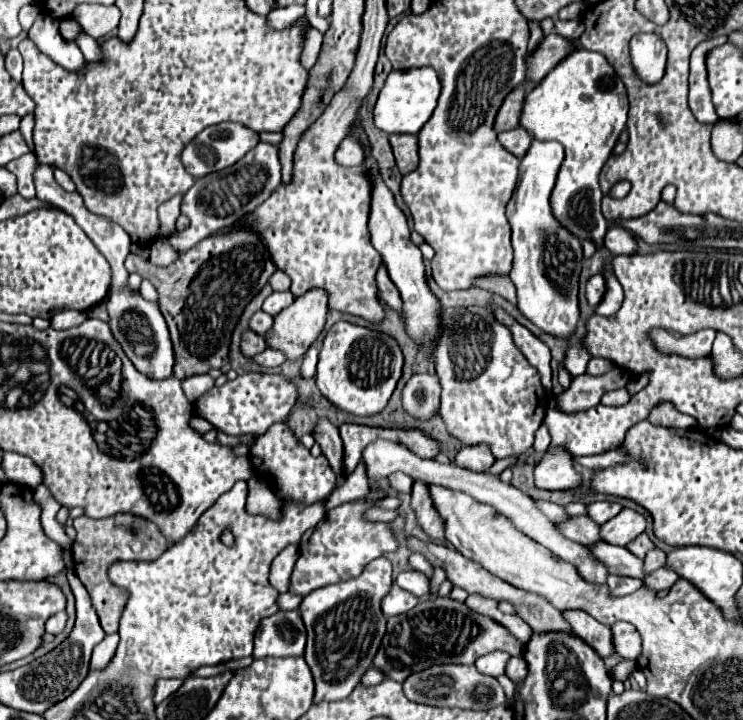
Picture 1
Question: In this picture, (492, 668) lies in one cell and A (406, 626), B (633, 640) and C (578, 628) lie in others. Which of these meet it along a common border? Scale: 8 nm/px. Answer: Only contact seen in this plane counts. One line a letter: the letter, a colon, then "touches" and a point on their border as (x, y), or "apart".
A: touches (493, 651)
B: apart
C: apart

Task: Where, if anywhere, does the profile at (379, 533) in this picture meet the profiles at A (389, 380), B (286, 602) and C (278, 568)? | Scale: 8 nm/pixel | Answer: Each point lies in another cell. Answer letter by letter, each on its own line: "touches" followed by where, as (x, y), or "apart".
A: apart
B: touches (295, 593)
C: touches (293, 570)

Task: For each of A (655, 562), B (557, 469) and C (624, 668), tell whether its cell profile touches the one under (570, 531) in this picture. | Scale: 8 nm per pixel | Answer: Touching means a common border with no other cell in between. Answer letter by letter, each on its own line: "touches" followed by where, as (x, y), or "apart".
A: apart
B: apart
C: apart

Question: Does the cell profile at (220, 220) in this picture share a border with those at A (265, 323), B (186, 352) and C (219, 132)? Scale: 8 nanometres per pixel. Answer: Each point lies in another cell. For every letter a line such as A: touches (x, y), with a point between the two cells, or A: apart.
A: apart
B: touches (209, 236)
C: touches (229, 166)

